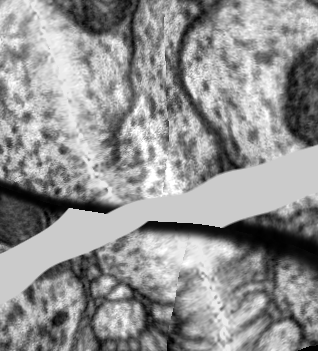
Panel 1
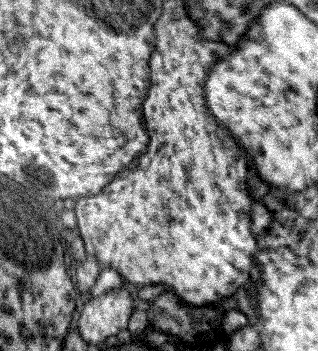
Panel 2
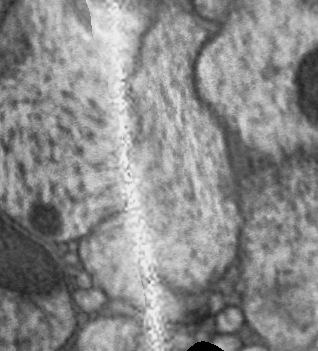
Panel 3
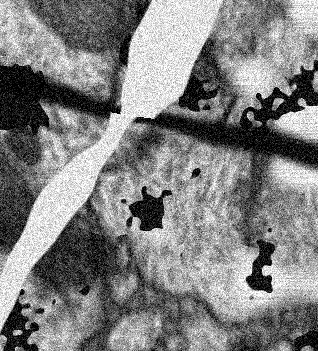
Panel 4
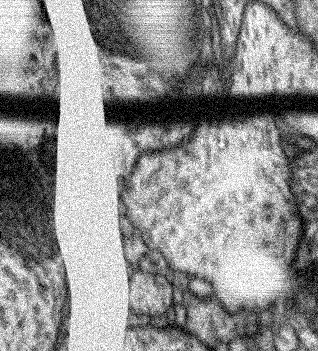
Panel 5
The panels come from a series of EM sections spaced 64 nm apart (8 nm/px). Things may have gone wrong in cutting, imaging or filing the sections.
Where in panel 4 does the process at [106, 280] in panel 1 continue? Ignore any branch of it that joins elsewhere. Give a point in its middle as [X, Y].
[121, 288]

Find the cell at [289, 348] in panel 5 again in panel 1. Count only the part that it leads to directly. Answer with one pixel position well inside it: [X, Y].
[254, 304]

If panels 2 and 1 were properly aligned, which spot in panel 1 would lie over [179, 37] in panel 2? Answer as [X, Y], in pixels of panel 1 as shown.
[158, 28]

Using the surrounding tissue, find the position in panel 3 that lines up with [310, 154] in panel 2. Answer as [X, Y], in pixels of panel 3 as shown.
[286, 130]

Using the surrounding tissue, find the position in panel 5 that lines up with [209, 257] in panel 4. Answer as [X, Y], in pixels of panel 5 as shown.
[230, 226]

